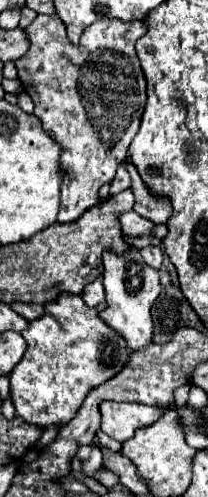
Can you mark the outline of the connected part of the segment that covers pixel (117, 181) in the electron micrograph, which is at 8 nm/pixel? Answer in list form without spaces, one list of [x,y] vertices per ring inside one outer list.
[[[123,161],[119,165],[119,171],[117,171],[115,179],[111,181],[111,193],[121,193],[129,185],[131,185],[131,177],[129,177],[129,171],[127,171],[127,161]]]

